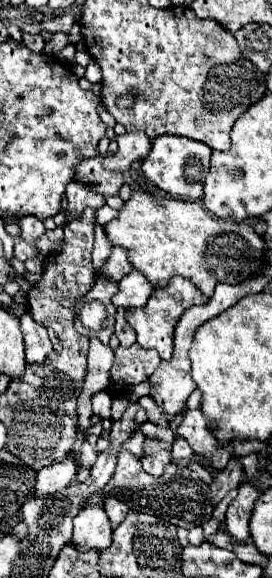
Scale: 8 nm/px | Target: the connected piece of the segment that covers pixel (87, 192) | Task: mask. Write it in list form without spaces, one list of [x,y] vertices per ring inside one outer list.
[[[72,180],[66,186],[66,198],[68,198],[68,208],[66,208],[68,222],[80,218],[86,208],[102,208],[106,204],[102,194],[94,192],[94,188],[86,184],[78,184],[76,180]]]

